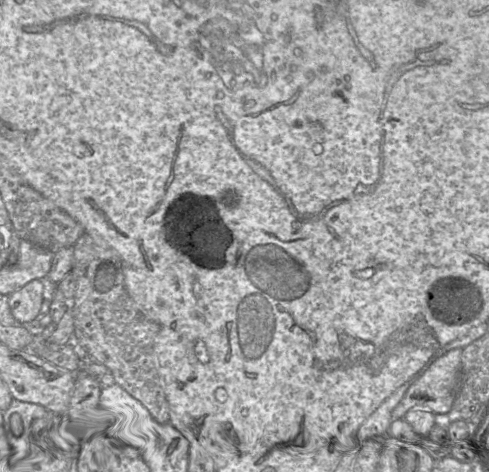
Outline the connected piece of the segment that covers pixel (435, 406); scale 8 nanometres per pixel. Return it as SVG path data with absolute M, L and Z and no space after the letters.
M461 348L447 352L417 378L395 408L393 421L412 411L449 412L460 384L461 354Z

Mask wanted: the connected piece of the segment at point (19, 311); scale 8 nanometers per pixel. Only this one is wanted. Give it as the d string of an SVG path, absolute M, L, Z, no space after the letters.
M32 280L8 296L11 313L19 324L33 321L41 312L45 297L45 285Z

